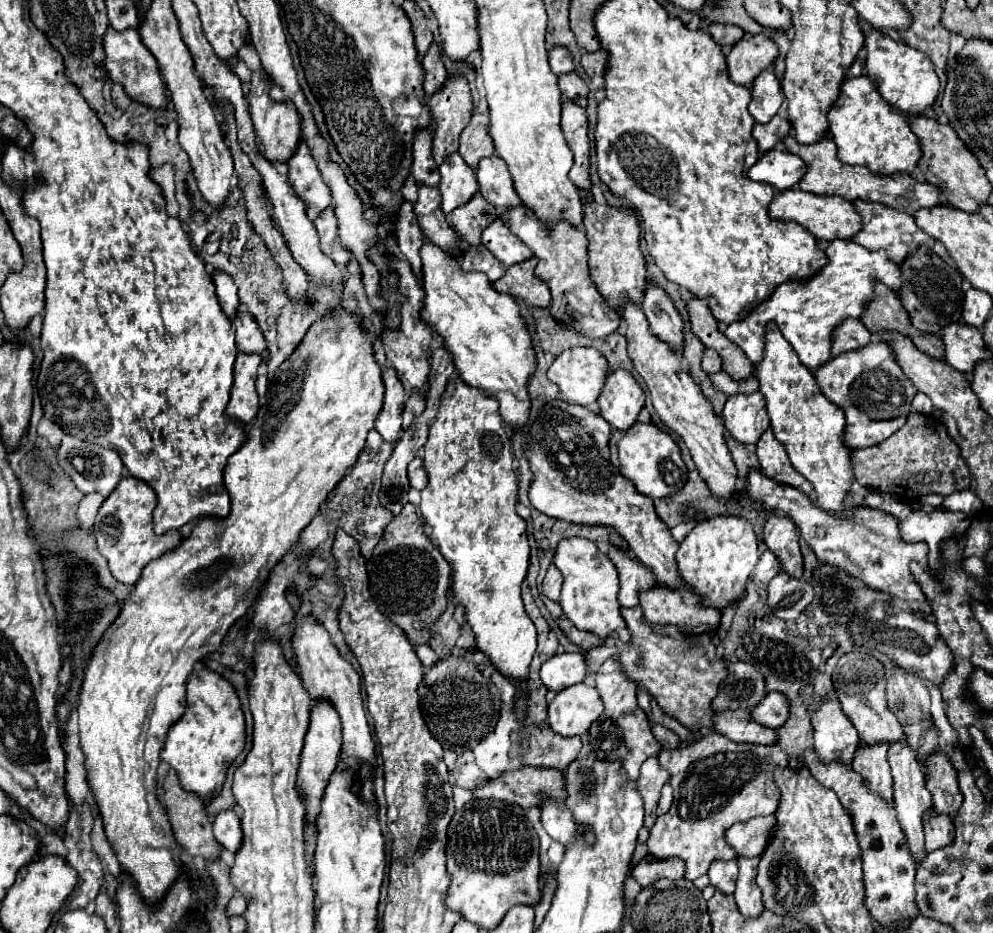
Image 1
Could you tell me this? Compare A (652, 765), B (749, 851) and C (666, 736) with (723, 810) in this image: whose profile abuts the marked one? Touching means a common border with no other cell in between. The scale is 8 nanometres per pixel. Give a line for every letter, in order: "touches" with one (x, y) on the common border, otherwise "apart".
A: touches (663, 768)
B: touches (742, 821)
C: touches (669, 749)

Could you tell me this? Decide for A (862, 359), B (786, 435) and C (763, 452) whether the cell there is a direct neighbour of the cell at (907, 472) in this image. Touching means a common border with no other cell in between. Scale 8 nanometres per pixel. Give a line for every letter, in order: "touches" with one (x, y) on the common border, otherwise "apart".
A: touches (887, 438)
B: touches (853, 464)
C: apart

